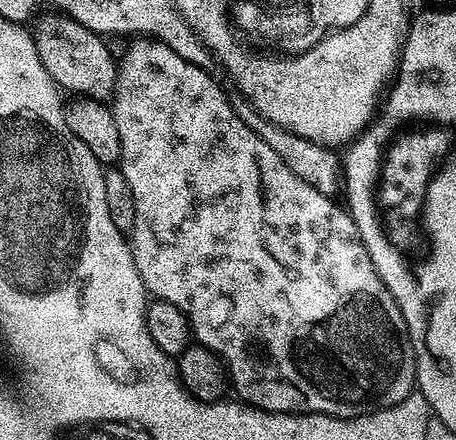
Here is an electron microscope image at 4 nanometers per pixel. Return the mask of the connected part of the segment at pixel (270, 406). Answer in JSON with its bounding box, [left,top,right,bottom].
[110,39,417,417]

